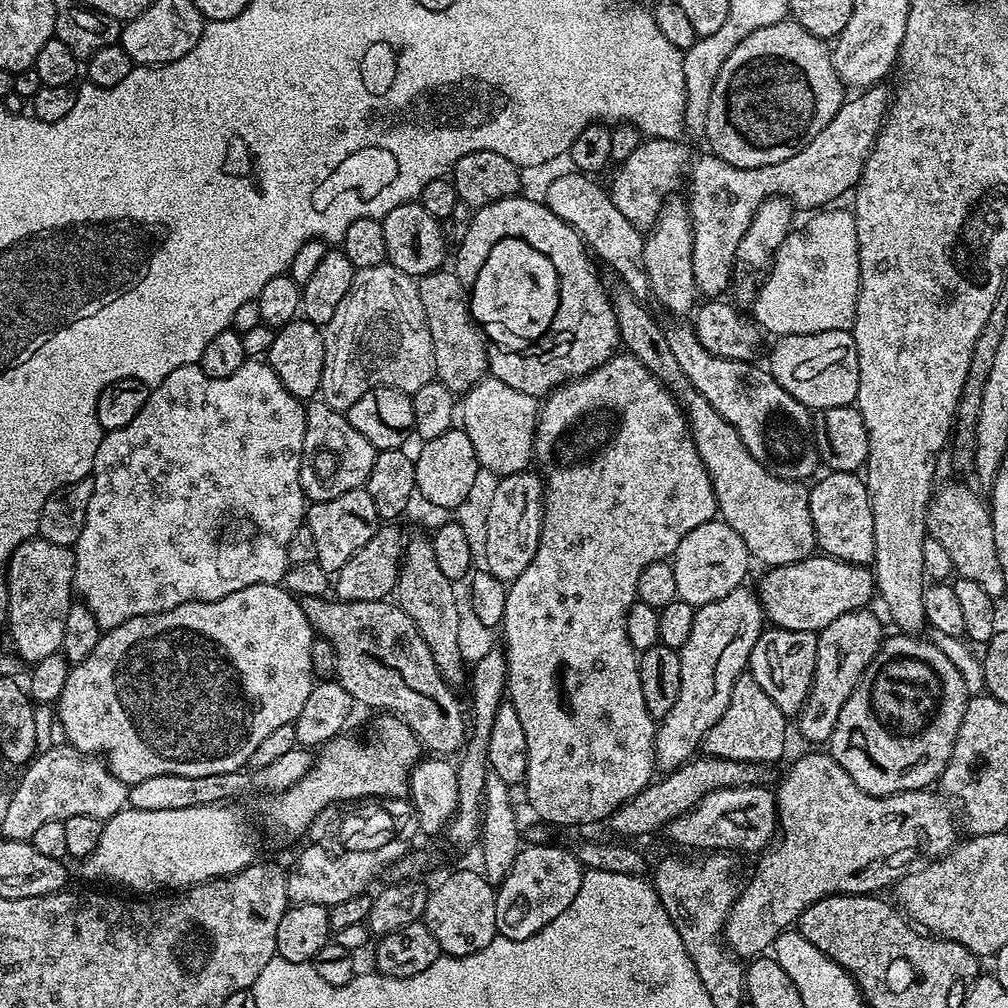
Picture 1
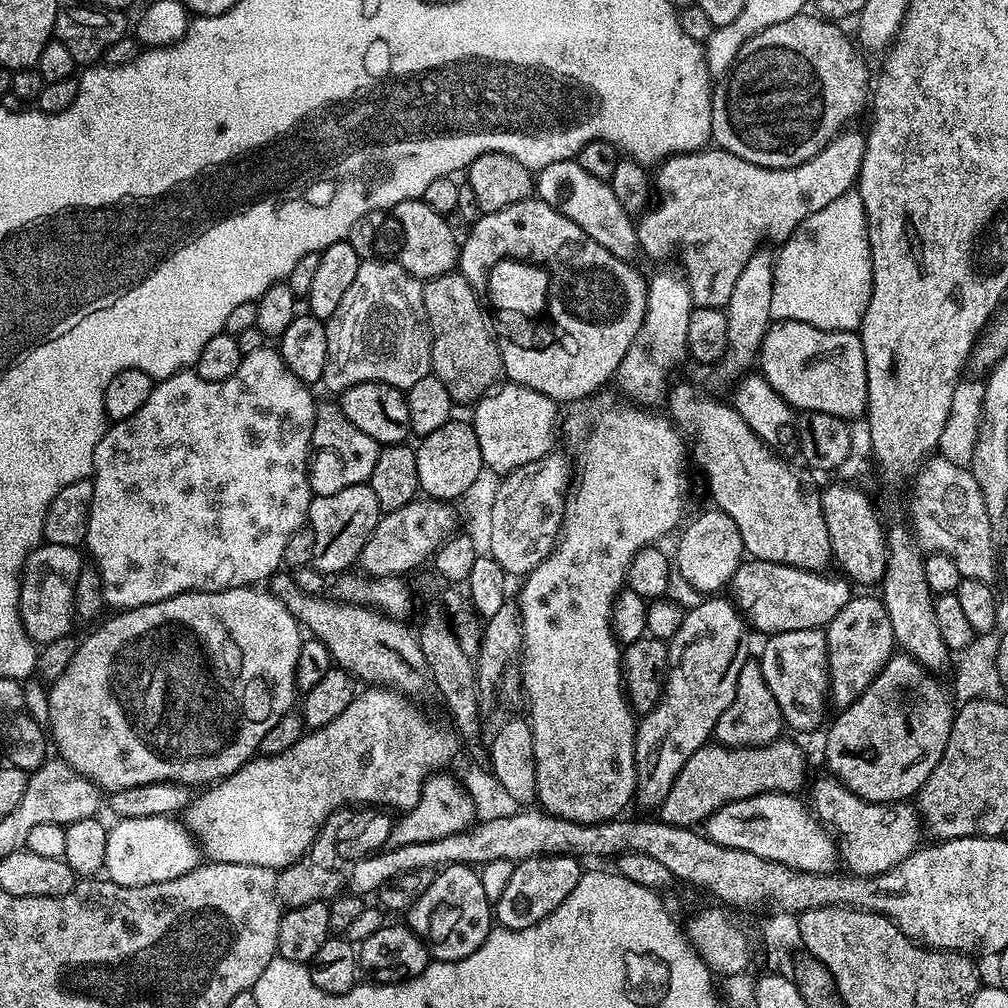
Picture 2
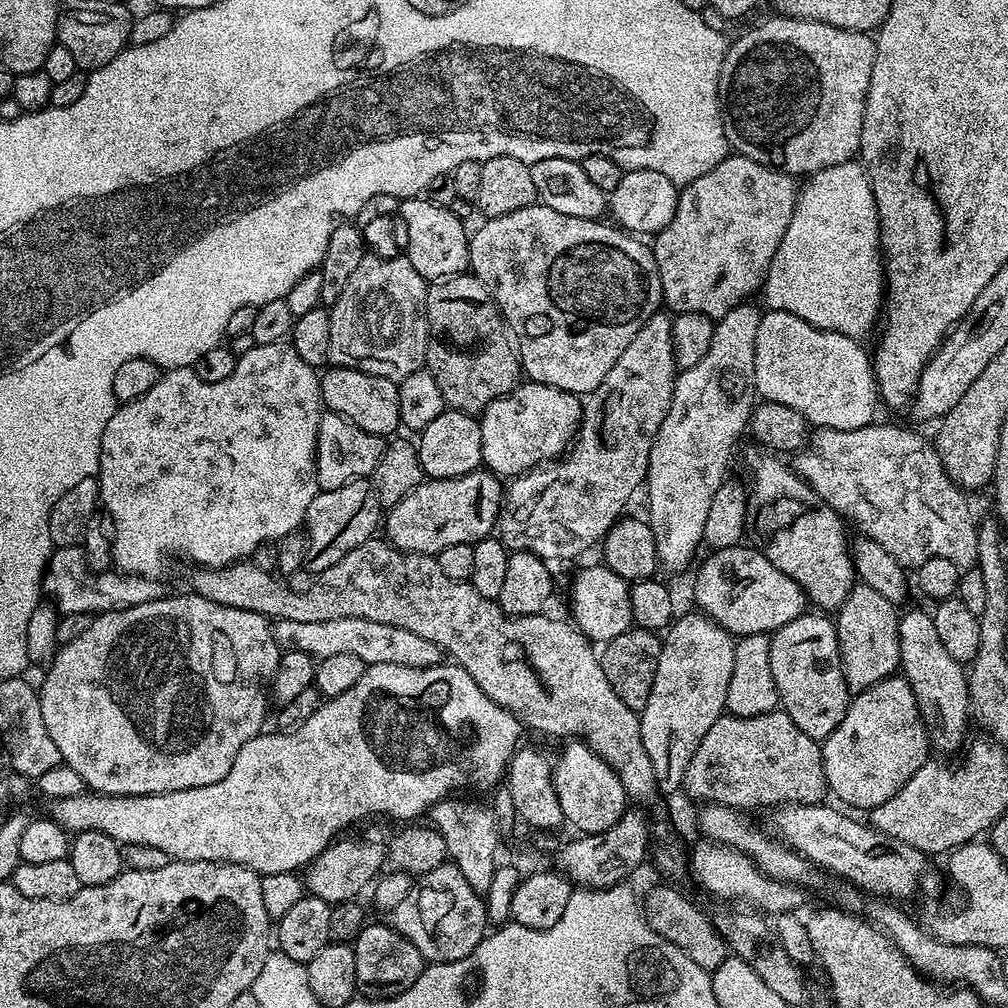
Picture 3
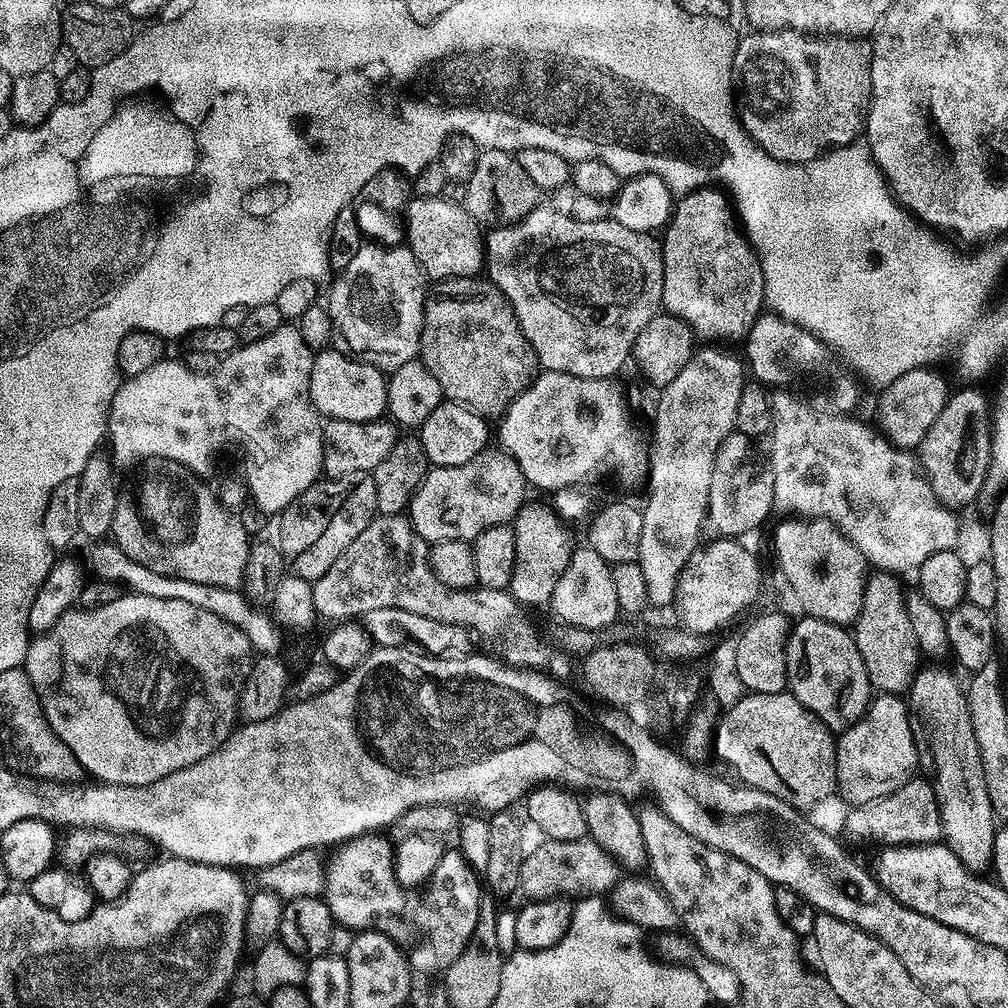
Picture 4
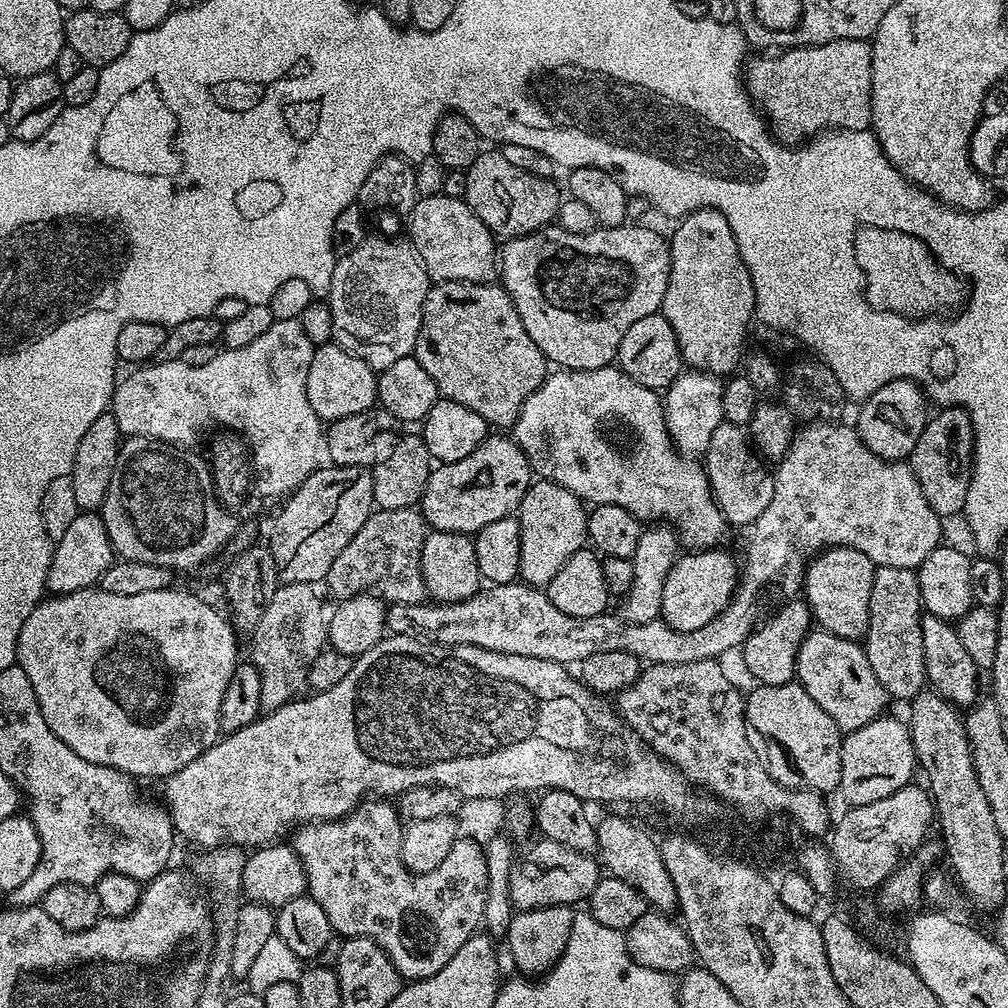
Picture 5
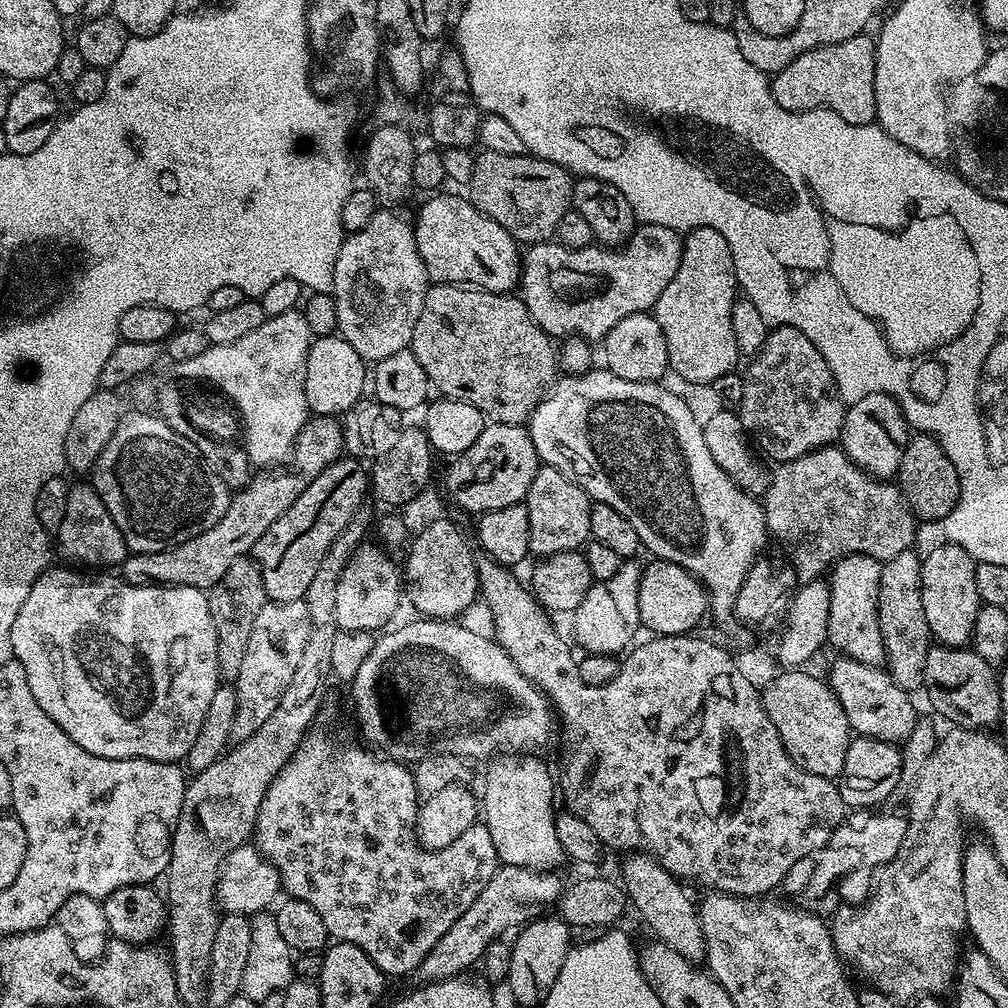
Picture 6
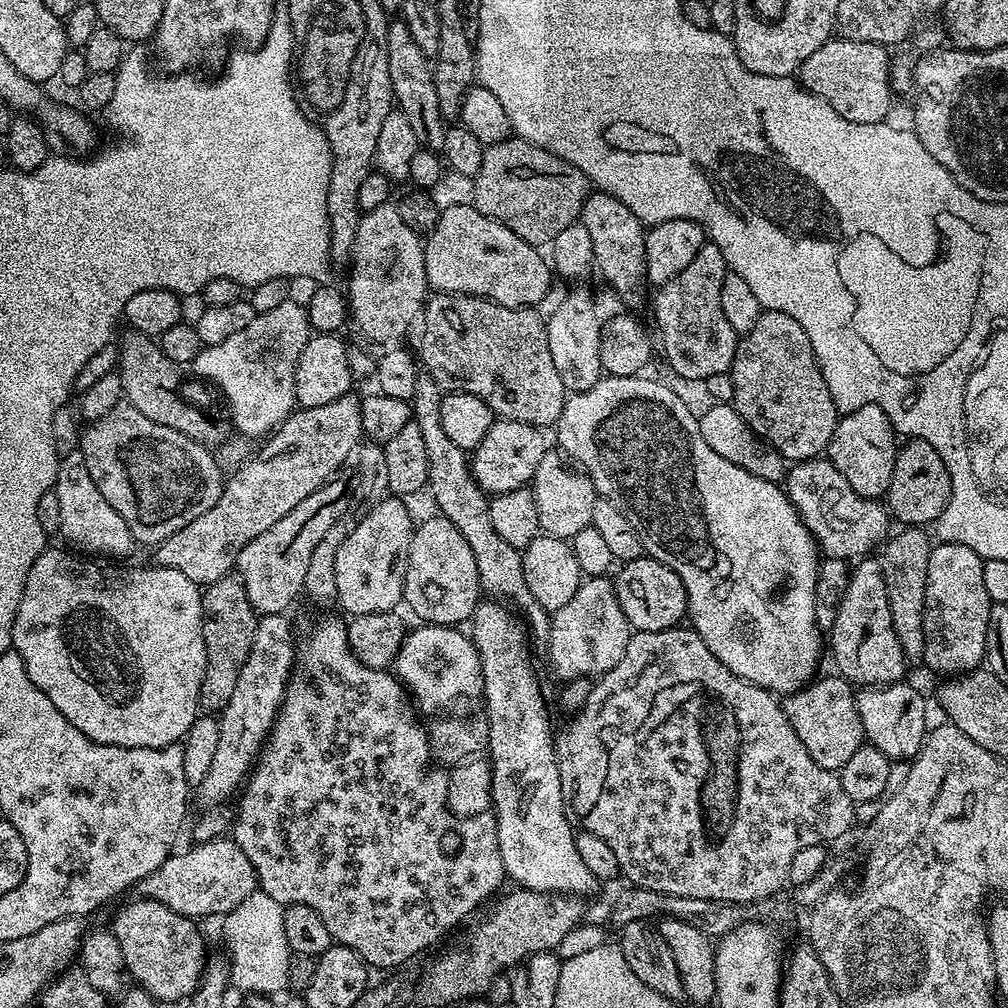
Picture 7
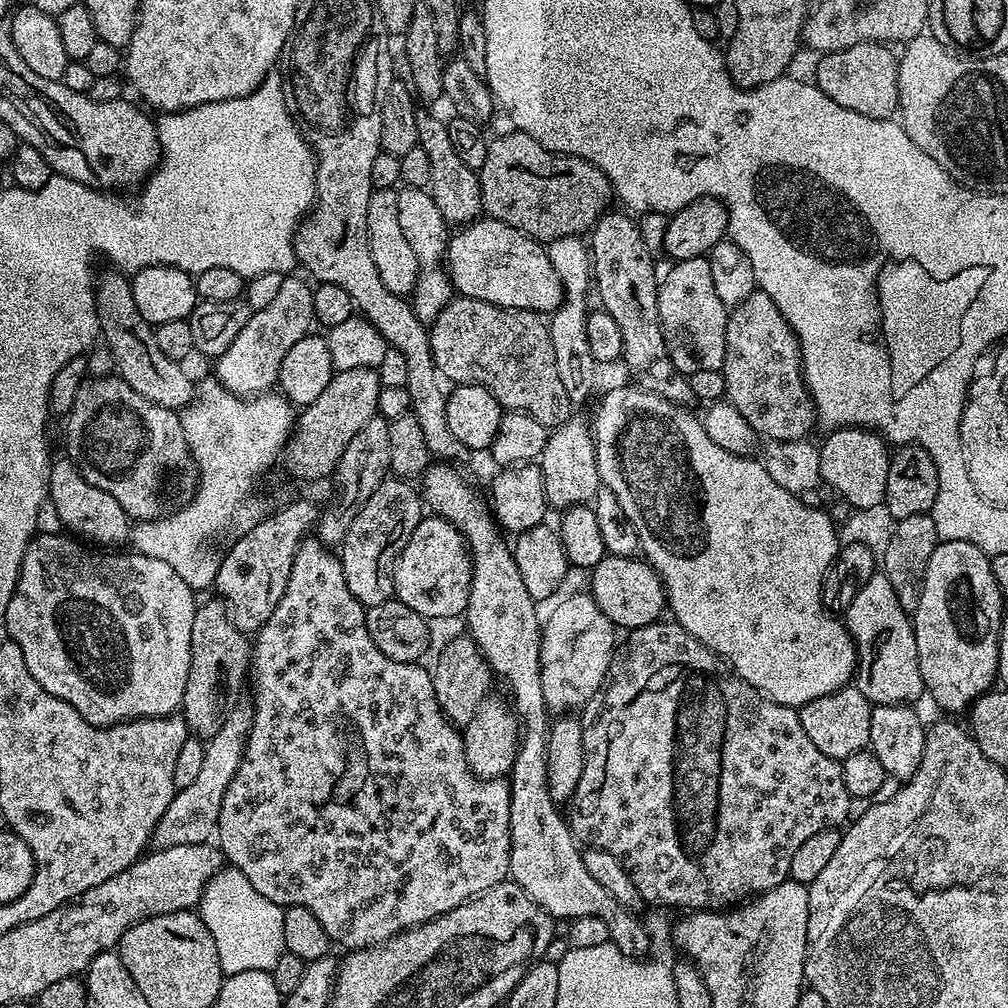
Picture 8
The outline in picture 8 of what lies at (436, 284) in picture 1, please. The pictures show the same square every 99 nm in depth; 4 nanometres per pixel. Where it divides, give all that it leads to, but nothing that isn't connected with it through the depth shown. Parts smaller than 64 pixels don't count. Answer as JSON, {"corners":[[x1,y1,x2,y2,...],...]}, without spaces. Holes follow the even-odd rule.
{"corners":[[457,295,430,323,428,341,436,363,436,371,445,381,452,380,453,385,482,386,490,390,490,394,494,394,501,409,530,414,530,418,538,418,538,422,542,422,549,430,558,428,572,419,574,409,572,400,568,397,570,388,569,385,562,383,558,374,554,342,551,341,549,325,541,313,503,308,469,296]]}

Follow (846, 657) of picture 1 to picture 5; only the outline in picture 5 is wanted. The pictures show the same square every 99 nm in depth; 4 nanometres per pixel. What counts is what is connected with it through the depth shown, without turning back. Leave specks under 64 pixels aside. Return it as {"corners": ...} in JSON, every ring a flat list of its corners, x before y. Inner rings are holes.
{"corners":[[879,566,870,590,870,622,862,641,870,670,893,701,911,702,925,691,928,675,922,654,920,583,916,572,902,566]]}

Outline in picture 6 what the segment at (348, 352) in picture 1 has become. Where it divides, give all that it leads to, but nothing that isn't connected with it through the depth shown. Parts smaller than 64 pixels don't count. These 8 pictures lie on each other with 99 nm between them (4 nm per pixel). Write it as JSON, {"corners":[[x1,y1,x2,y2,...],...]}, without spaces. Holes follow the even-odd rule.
{"corners":[[377,210,374,218,370,218,370,222,366,222,366,226,362,226,362,230,345,235,342,246,338,250,338,258,334,262,334,282,332,283,330,295,332,295,334,302,338,306,338,326,336,327,336,332,343,340,350,342,350,346,354,346,354,350,358,350,358,354,365,362,375,362,382,358,390,358,390,354,403,352,411,345,414,326,418,326,418,314,422,314,422,302,426,298,430,287,428,271,418,254,413,225,409,221,407,224,402,217,395,215,398,214,392,210]]}

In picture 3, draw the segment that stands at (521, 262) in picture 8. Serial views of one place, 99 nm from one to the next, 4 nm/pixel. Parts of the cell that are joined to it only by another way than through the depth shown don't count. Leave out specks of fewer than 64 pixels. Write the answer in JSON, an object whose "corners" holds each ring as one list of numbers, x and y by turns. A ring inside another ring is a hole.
{"corners":[[404,198,399,201,398,216,400,220,404,219,403,235,408,235,408,249,406,249,408,261,412,263,414,270,418,270,418,274,422,274,424,280,435,282,469,271,470,232,469,229,464,229,465,221,455,217,450,208,431,204,427,198]]}

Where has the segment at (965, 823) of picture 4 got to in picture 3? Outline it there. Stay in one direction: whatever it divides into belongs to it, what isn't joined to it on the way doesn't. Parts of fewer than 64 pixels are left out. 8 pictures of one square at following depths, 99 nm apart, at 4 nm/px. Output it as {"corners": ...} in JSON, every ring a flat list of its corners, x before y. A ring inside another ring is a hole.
{"corners":[[912,608,900,616,899,671,914,690,920,707,920,719,928,729,929,745,940,752,956,752,960,747,961,751,969,739,968,673,965,665,950,658,949,652,942,647,938,630,934,630,931,611,923,612,920,608]]}

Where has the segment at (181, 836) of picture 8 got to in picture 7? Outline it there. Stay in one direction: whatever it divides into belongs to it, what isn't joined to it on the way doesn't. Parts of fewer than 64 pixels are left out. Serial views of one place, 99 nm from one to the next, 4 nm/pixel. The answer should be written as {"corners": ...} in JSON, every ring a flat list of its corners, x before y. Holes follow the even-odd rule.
{"corners":[[287,615,260,616,256,621,254,642,250,646,250,654,242,666,242,674,238,674,238,682,234,682,234,694,230,694,230,702,219,713,220,729,218,730,218,750,214,754,214,762,202,778,198,786,200,800,204,806,223,805,232,794,237,793,245,778,251,773,263,747,272,731,272,724,276,714,280,711,280,704,284,700,284,691,288,688,288,678,294,666,294,640,292,644,292,624]]}

